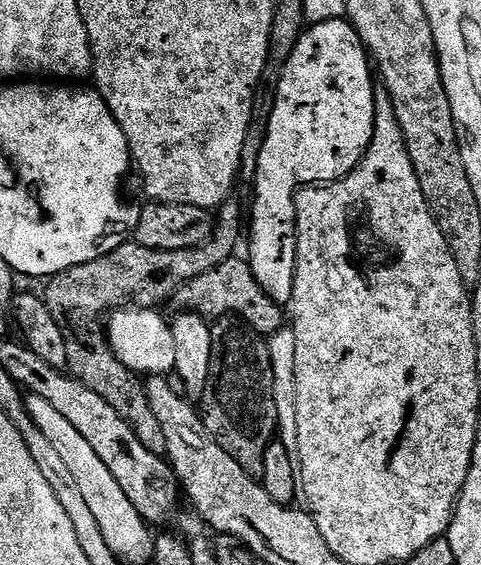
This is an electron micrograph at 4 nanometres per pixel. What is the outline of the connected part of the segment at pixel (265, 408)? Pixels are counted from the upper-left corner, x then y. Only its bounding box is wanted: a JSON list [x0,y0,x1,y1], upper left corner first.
[202,316,278,478]

